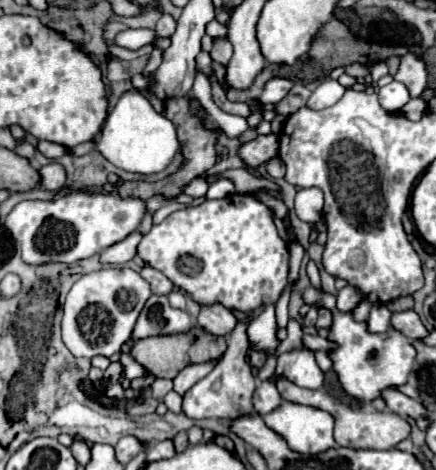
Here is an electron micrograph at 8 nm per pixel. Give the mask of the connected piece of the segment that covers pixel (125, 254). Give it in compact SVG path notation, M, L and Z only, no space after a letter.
M134 232L130 234L130 238L126 238L126 242L118 242L118 246L110 246L100 254L100 262L102 264L124 264L128 260L132 260L136 256L136 246L140 242L140 234Z

